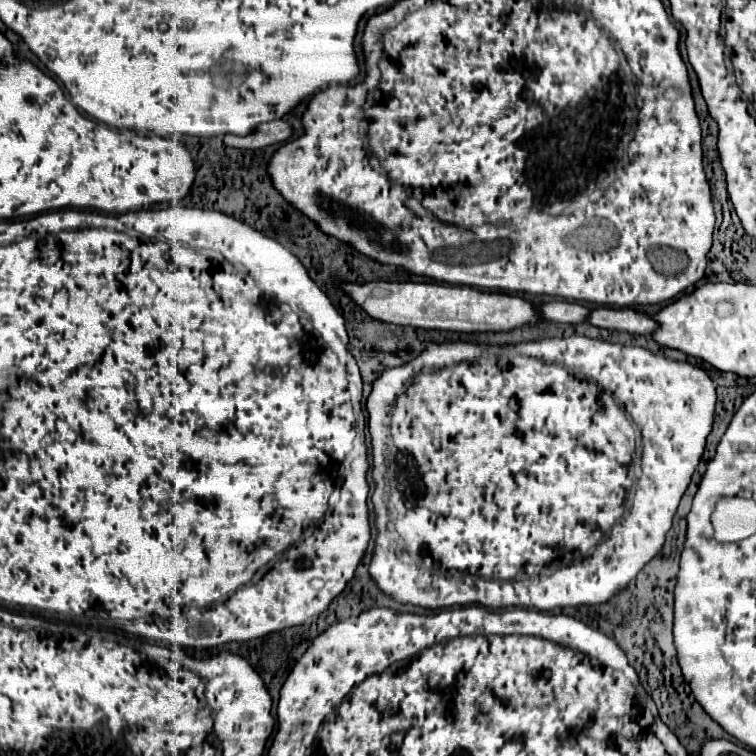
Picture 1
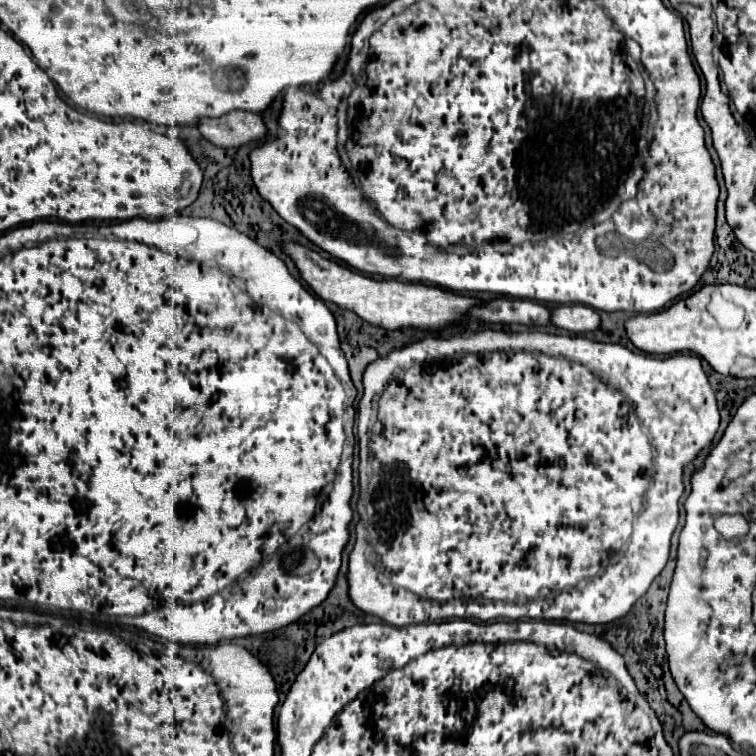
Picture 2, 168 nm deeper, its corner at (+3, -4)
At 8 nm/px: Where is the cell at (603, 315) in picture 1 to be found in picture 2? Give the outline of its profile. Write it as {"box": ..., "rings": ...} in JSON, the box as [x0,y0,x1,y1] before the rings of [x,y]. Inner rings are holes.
{"box":[553,304,601,334],"rings":[[[573,304],[573,306],[557,306],[557,308],[553,308],[553,324],[557,328],[567,330],[567,332],[579,334],[579,332],[597,330],[601,326],[601,318],[593,308]]]}

